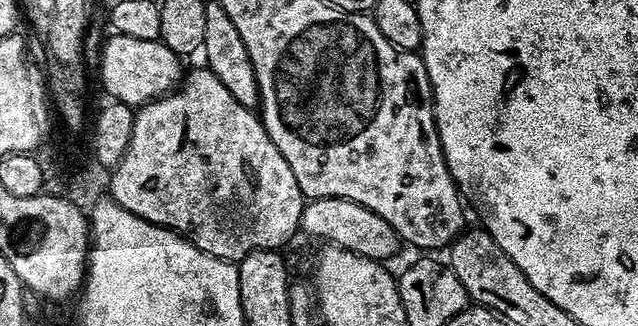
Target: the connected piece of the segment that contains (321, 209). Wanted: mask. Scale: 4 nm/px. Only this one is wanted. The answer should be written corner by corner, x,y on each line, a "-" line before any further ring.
326,197
305,202
300,218
300,231
312,239
324,239
320,241
377,261
389,261
402,248
399,233
392,228
390,221
386,221
386,217
378,217
378,213
366,209
366,205
358,205
358,201
346,201
342,197

